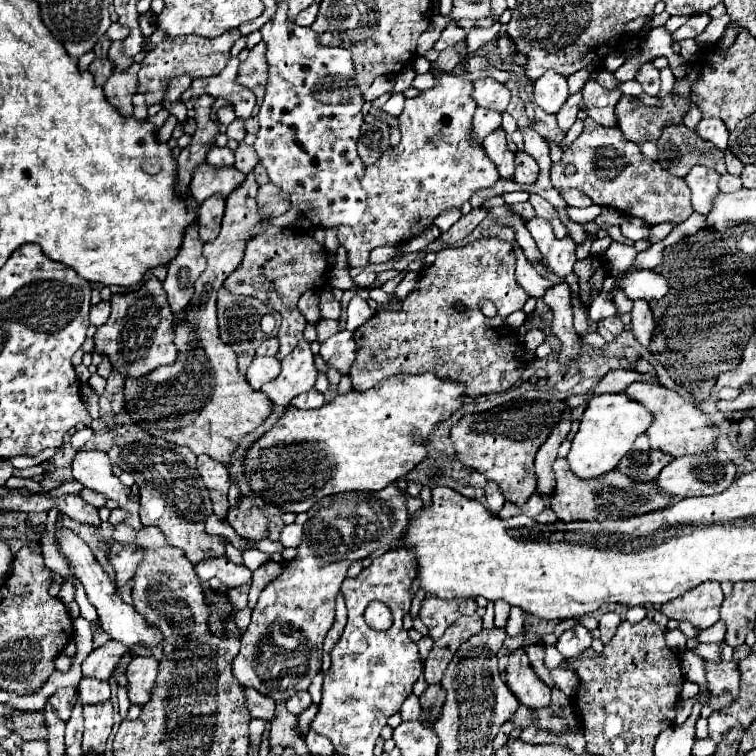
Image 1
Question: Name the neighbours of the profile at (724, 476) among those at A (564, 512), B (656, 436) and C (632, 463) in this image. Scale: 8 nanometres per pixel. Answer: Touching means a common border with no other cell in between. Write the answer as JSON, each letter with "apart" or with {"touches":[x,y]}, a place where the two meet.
{"A":{"touches":[659,491]},"B":{"touches":[694,453]},"C":{"touches":[662,468]}}

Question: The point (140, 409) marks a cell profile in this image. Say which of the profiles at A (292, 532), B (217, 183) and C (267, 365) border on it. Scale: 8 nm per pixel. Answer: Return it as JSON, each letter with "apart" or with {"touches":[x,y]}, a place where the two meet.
{"A":"apart","B":{"touches":[238,187]},"C":{"touches":[249,384]}}

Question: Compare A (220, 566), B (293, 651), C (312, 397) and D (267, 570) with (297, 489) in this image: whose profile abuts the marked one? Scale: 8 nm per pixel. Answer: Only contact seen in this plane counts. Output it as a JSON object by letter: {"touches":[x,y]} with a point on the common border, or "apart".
{"A":"apart","B":{"touches":[337,493]},"C":{"touches":[306,408]},"D":"apart"}

